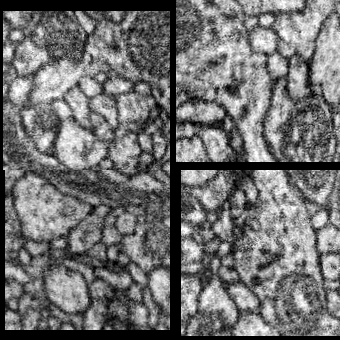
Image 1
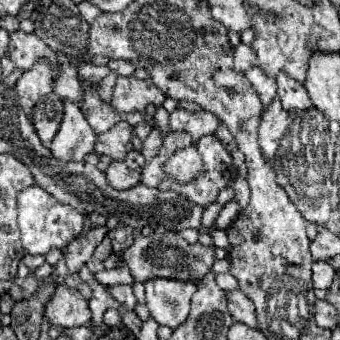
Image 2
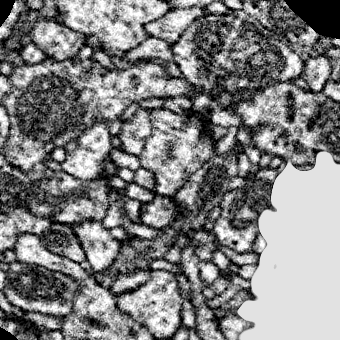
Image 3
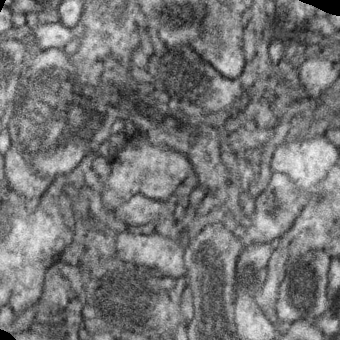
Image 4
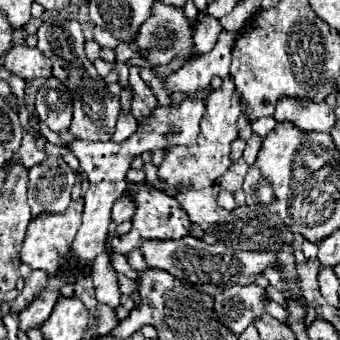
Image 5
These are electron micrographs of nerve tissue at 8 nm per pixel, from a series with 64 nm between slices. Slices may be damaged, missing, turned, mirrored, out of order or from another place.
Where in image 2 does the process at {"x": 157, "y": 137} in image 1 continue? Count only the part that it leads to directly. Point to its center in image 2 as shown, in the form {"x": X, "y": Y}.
{"x": 151, "y": 147}

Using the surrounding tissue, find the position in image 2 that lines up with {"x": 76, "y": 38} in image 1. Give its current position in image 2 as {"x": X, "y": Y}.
{"x": 73, "y": 22}

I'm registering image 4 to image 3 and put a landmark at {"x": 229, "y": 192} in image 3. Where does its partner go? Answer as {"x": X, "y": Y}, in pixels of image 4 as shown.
{"x": 184, "y": 109}

